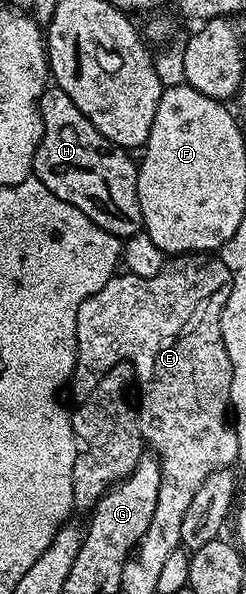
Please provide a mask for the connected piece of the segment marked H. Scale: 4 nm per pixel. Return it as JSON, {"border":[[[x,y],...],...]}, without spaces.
{"border":[[[54,85],[48,86],[43,95],[39,98],[39,112],[43,118],[43,136],[39,142],[39,148],[35,154],[35,166],[33,168],[34,178],[40,179],[45,189],[52,191],[61,201],[69,201],[89,221],[93,221],[101,229],[120,237],[130,237],[140,234],[143,231],[143,218],[141,217],[141,205],[137,201],[137,173],[139,168],[136,160],[130,159],[130,154],[125,153],[124,148],[111,143],[101,132],[98,131],[69,101],[69,93]]]}

